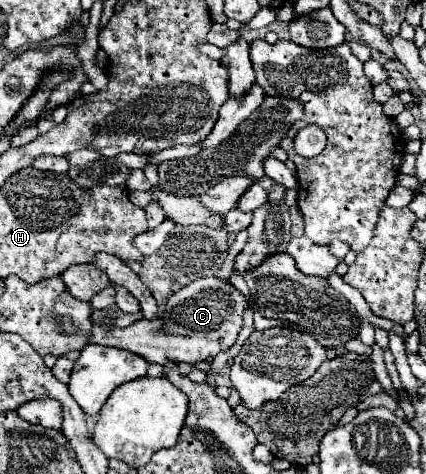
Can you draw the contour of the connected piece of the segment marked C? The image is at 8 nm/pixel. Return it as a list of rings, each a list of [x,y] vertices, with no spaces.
[[[215,276],[199,278],[179,292],[177,316],[165,316],[165,320],[157,318],[153,322],[139,320],[127,328],[119,328],[115,336],[109,332],[101,332],[101,326],[93,324],[89,344],[125,348],[133,354],[145,356],[147,362],[161,366],[167,362],[197,364],[209,356],[217,356],[219,352],[235,344],[237,334],[243,326],[243,312],[245,298],[235,286],[231,286],[229,282],[221,282]]]

